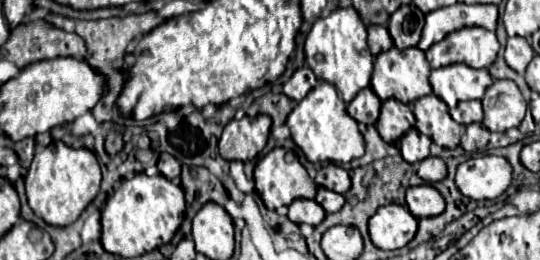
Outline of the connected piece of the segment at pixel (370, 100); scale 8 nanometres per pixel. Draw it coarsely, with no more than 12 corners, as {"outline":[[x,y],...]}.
{"outline":[[364,88],[346,106],[360,124],[374,124],[380,98]]}

